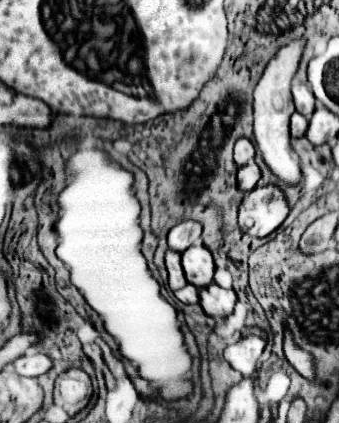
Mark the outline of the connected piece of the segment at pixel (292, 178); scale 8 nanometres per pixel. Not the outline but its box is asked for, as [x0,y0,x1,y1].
[254,38,304,184]

